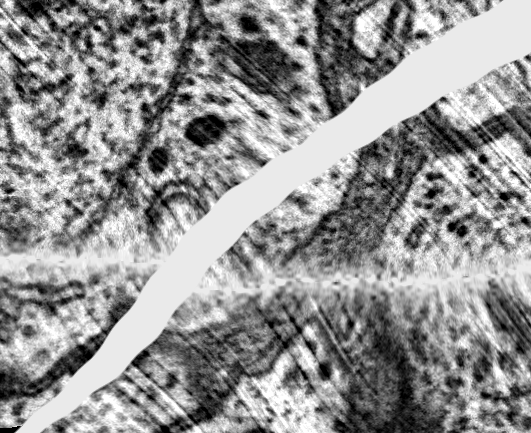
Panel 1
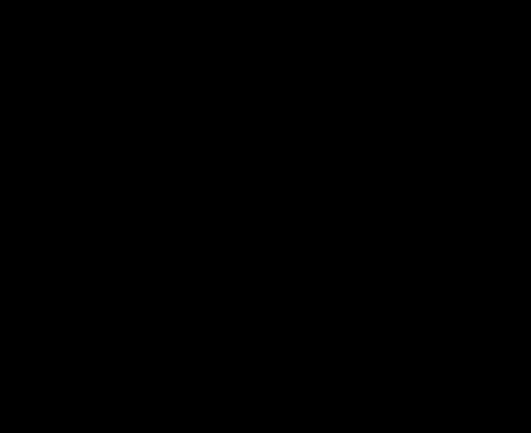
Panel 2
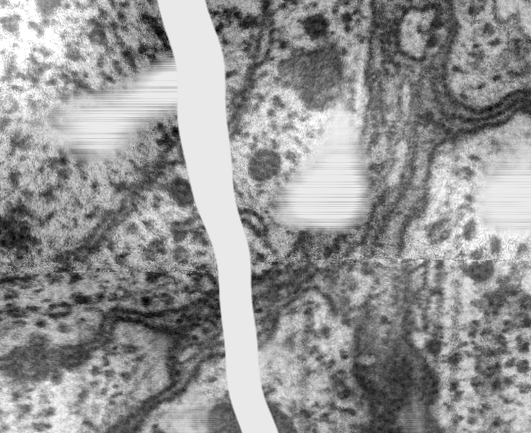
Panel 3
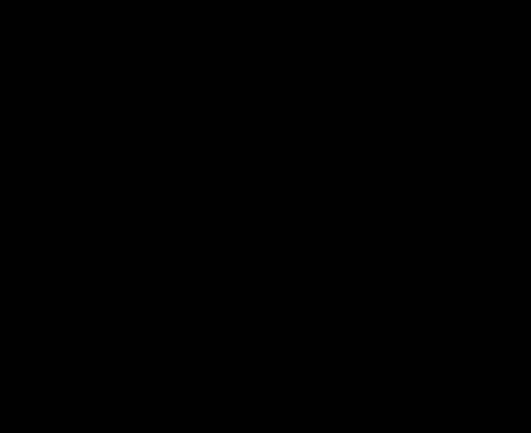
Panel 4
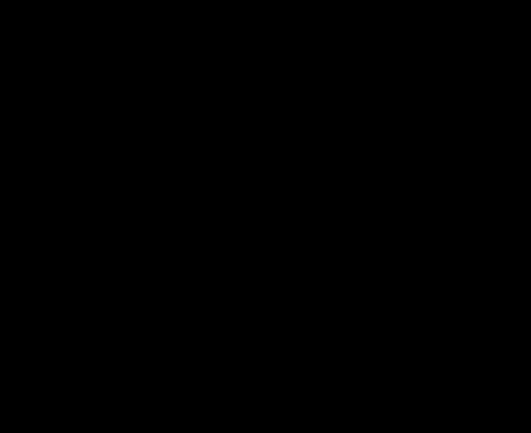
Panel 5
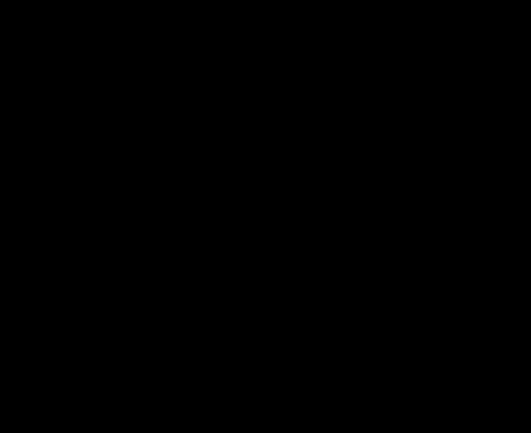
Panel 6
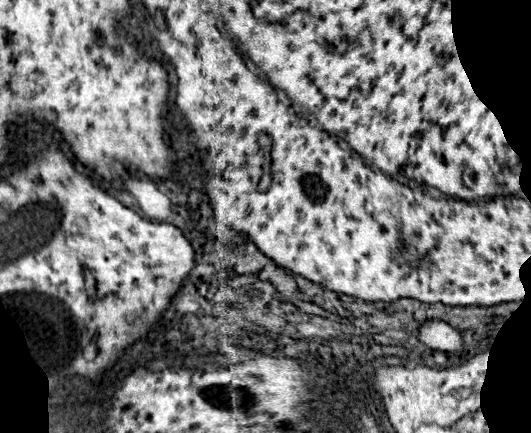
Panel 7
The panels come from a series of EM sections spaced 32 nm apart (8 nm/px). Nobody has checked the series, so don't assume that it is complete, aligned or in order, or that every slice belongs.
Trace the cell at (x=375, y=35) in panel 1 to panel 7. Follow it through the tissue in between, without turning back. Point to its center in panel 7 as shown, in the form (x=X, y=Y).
(x=435, y=334)

